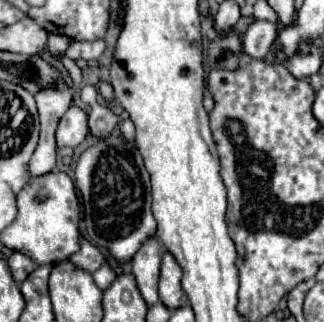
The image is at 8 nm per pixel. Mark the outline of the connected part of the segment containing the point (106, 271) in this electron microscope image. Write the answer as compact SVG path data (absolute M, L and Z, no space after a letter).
M106 264L97 270L92 276L96 285L102 291L105 291L116 278L115 272Z

